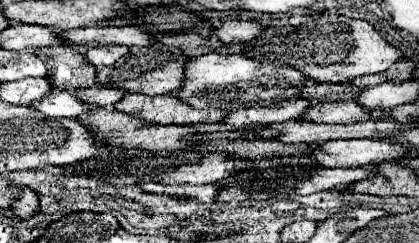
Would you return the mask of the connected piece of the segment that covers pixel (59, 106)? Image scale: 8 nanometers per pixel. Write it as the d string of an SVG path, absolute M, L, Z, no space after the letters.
M54 90L40 100L34 100L32 106L42 114L46 114L48 118L76 118L84 110L92 108L84 106L82 102L76 102L76 98L72 98L70 92L60 92L60 90Z

